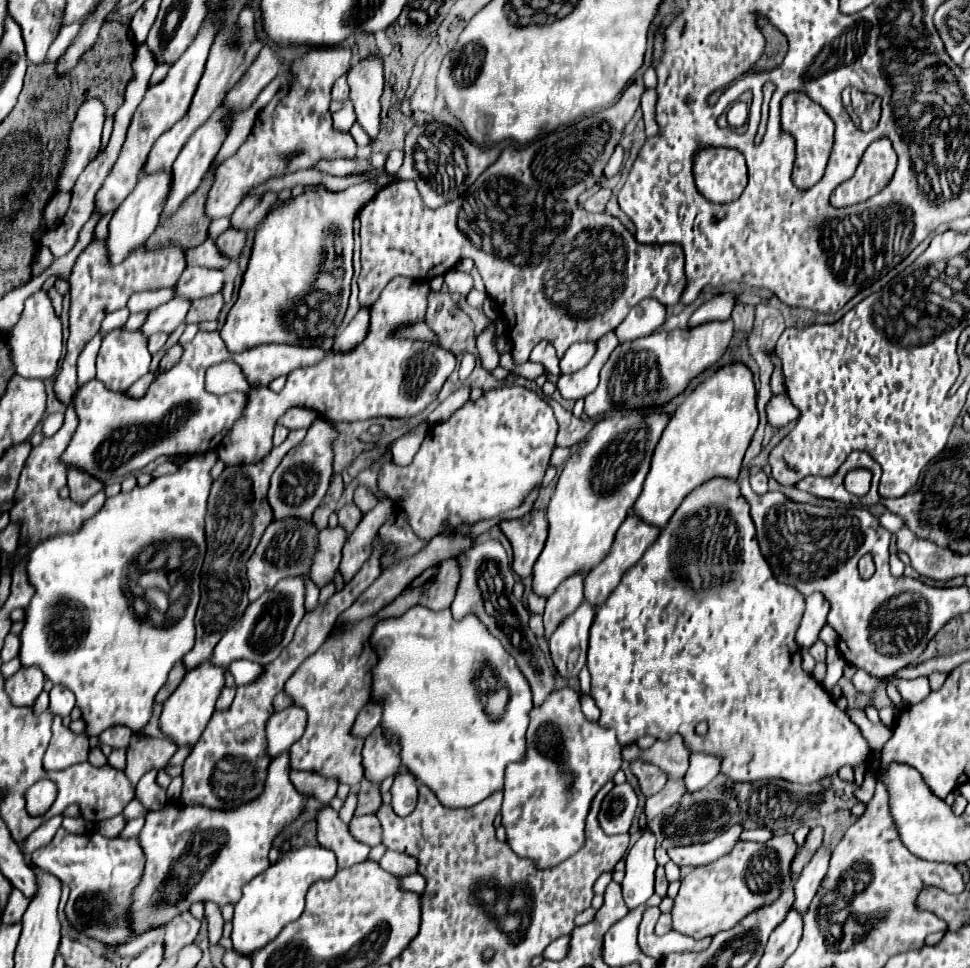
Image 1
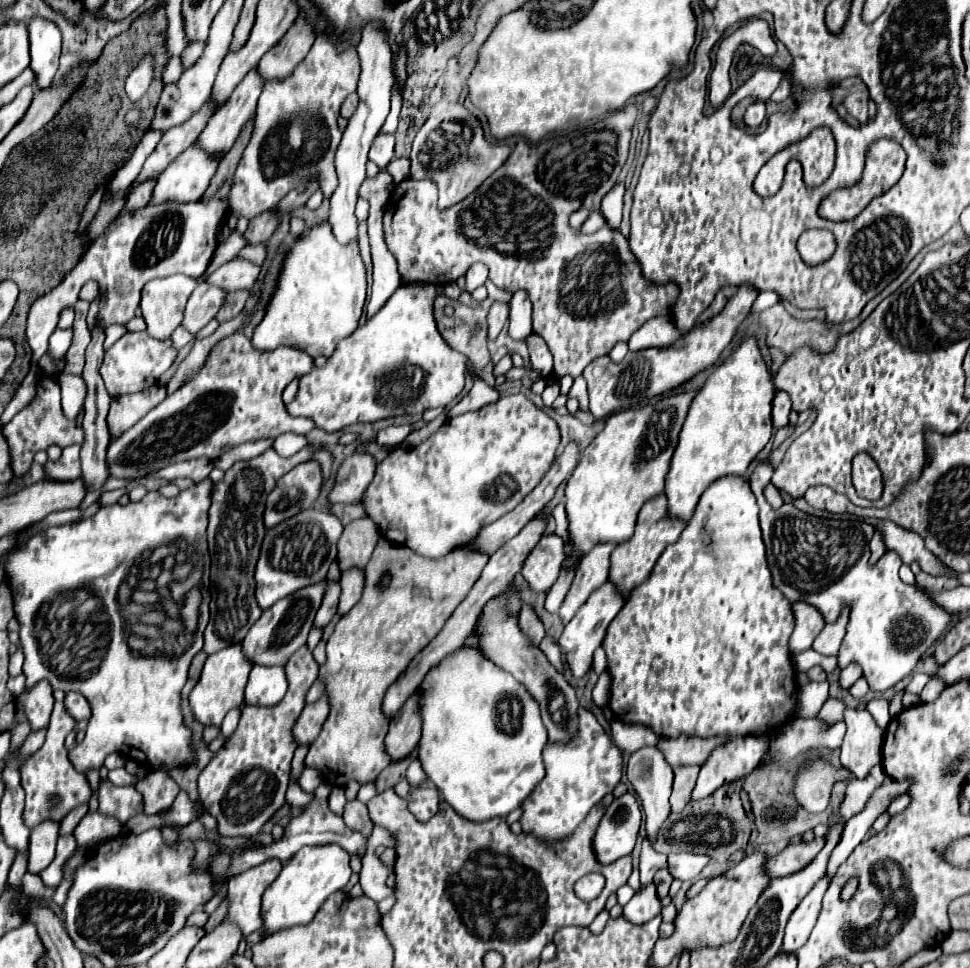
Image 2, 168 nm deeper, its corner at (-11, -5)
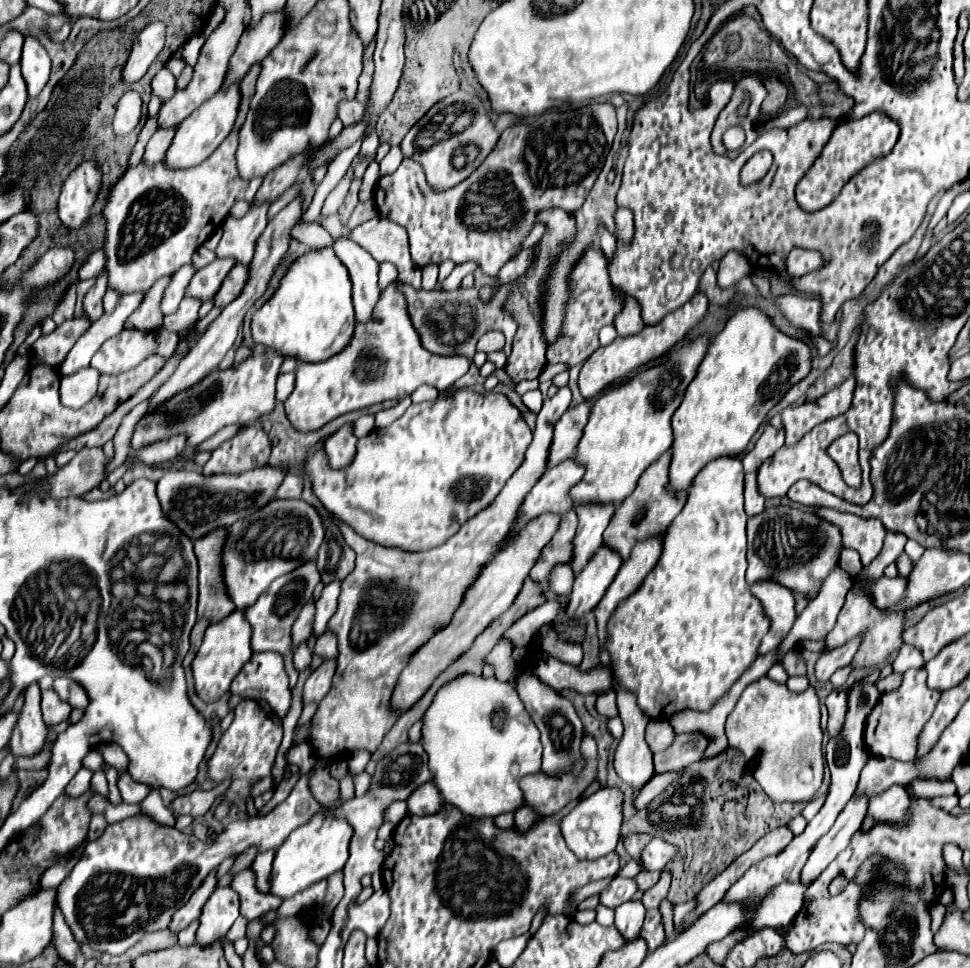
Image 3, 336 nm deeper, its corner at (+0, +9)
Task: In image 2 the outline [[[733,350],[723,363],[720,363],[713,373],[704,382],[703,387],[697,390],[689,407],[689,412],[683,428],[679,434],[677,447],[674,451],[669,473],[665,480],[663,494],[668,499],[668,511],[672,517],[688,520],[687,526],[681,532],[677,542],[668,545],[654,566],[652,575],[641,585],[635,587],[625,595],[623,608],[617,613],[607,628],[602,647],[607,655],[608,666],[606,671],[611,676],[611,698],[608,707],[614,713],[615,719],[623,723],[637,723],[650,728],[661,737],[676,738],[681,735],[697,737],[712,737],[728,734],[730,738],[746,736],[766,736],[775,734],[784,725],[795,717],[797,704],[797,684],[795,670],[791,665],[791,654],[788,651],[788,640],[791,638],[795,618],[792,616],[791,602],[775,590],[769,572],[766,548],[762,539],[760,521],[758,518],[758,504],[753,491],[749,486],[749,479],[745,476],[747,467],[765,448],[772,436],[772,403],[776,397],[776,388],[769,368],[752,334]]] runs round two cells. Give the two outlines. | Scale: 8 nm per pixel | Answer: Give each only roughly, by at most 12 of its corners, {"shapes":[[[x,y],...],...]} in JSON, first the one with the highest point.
{"shapes":[[[752,334],[697,390],[663,494],[691,519],[772,436],[776,388]],[[747,477],[711,483],[602,643],[659,738],[794,719]]]}

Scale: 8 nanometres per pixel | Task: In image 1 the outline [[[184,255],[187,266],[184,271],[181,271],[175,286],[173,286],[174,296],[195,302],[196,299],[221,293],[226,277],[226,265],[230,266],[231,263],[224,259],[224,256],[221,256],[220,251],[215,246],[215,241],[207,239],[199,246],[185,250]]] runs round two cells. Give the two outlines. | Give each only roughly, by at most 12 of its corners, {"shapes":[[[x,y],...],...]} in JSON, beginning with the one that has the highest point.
{"shapes":[[[215,241],[184,251],[186,265],[226,270]],[[186,266],[174,296],[196,299],[221,293],[223,269]]]}

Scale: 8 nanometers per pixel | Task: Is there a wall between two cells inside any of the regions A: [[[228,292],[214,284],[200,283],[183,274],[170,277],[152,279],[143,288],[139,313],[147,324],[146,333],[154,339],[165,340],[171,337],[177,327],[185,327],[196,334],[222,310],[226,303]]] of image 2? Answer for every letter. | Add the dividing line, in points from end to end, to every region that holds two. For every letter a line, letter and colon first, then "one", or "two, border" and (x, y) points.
A: two, border (198, 284), (185, 303), (182, 325)

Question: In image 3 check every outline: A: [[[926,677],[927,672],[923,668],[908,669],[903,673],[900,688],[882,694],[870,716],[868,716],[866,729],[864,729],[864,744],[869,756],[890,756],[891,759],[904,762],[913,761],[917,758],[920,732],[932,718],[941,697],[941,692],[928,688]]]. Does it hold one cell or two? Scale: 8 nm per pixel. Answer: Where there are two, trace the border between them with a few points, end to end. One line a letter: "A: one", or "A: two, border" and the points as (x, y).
A: one

